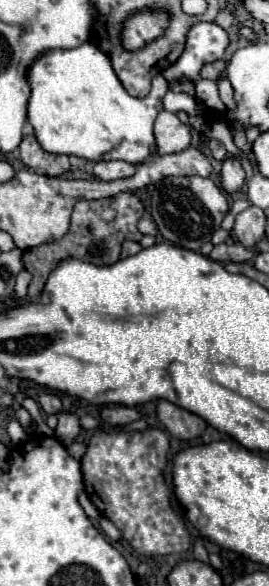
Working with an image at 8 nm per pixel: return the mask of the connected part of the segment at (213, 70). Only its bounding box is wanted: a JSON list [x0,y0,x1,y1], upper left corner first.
[200,61,226,81]

